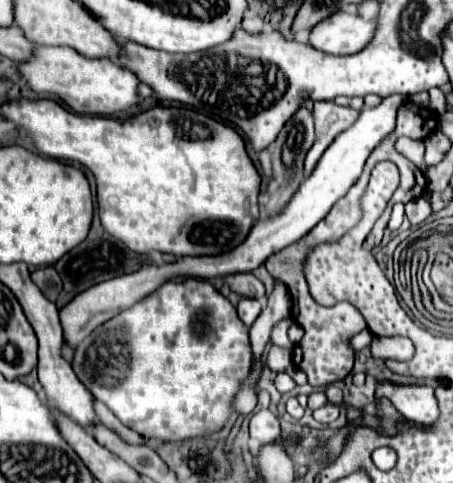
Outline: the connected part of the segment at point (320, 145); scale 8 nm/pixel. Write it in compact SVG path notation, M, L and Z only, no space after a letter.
M316 102L314 104L314 122L316 122L316 142L310 148L304 164L306 176L314 170L322 152L334 142L334 138L348 130L360 116L360 110L344 108L334 102Z

